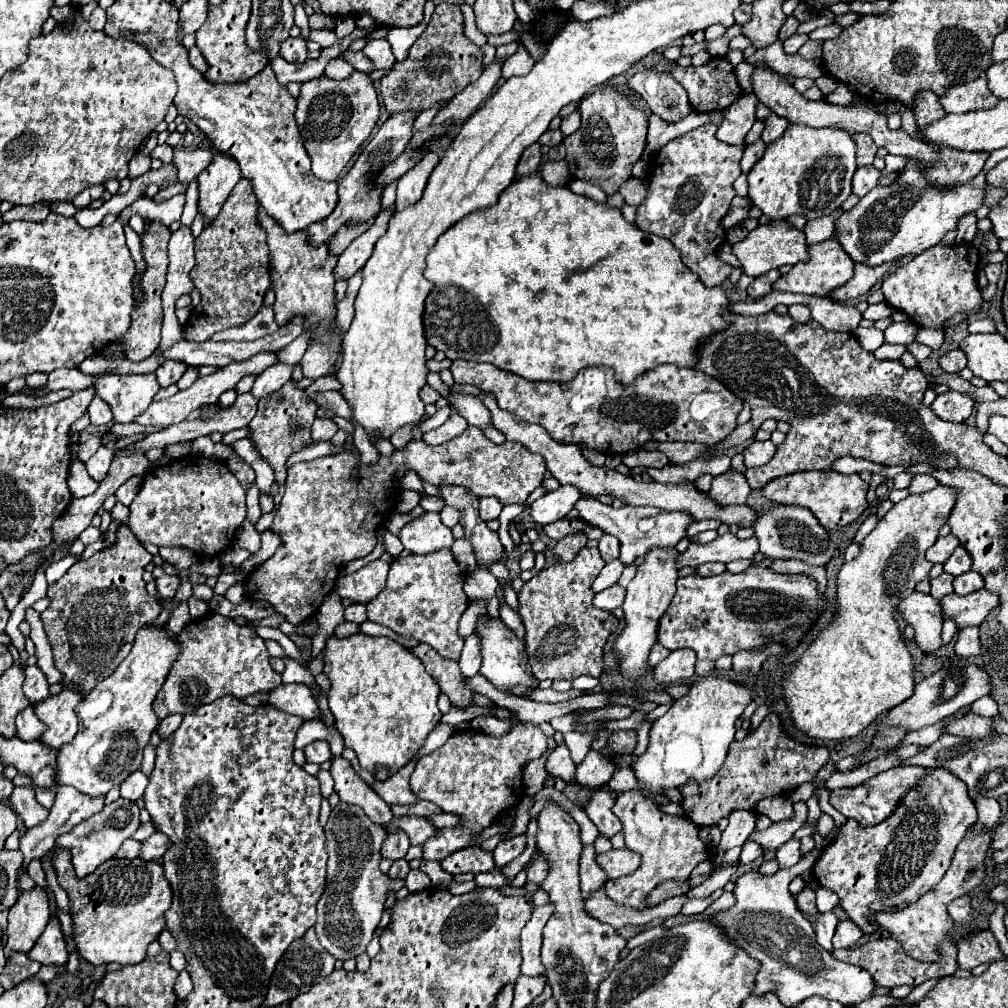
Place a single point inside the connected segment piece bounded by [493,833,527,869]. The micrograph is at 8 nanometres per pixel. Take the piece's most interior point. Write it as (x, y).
(510, 848)

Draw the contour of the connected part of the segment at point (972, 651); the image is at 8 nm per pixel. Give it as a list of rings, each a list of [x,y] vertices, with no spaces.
[[[967,627],[967,629],[959,631],[957,643],[955,643],[955,653],[957,653],[957,657],[979,657],[979,655],[983,655],[977,627]]]

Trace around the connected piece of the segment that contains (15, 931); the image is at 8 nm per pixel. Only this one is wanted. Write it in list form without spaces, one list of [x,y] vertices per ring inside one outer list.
[[[35,885],[31,891],[21,891],[17,903],[9,909],[5,955],[9,955],[9,951],[27,953],[45,931],[49,915],[51,905],[47,889]]]

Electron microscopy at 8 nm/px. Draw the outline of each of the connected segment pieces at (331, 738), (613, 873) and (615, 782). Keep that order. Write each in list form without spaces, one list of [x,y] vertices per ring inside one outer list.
[[[311,719],[311,721],[305,721],[301,725],[301,729],[297,731],[295,749],[303,749],[305,745],[309,745],[309,743],[313,743],[317,739],[329,741],[331,753],[335,757],[341,755],[341,751],[343,751],[343,739],[341,739],[341,735],[335,731],[335,727],[327,727],[321,719]]]
[[[611,849],[609,853],[599,853],[597,863],[609,879],[617,879],[633,873],[639,867],[639,855],[629,849]]]
[[[629,768],[616,769],[608,785],[616,792],[640,789],[633,771]]]

